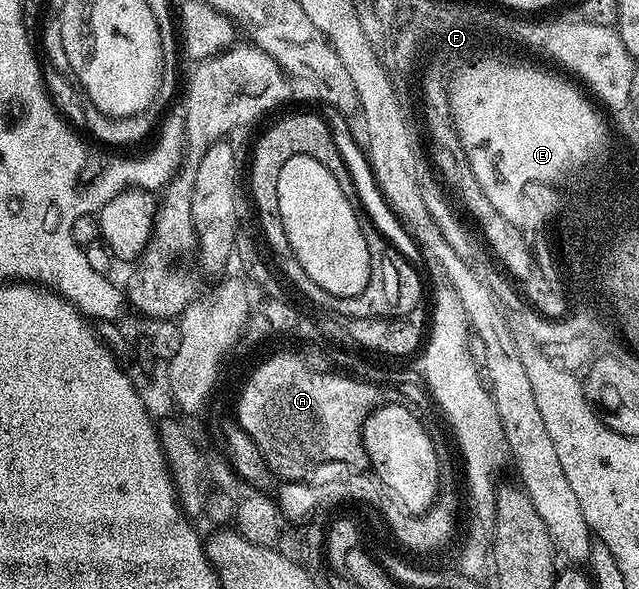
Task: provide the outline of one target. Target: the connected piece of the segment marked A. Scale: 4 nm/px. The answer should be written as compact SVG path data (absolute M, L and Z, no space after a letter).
M284 354L276 360L269 361L245 389L244 400L235 408L236 423L259 446L259 454L263 454L265 464L270 473L285 482L298 479L297 464L314 466L321 463L347 464L353 470L369 468L369 459L365 453L361 438L361 427L365 419L377 408L384 404L396 404L397 395L390 391L381 391L378 388L369 388L369 385L353 384L353 381L341 380L332 376L316 376L305 368L305 363L299 363L294 355Z

